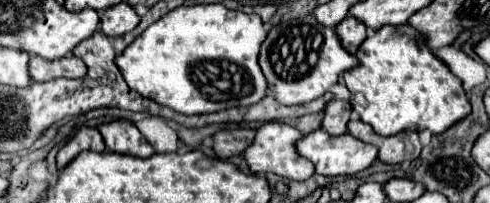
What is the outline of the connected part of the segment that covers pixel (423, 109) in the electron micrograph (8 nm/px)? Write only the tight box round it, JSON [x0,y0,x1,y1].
[343,24,471,136]

